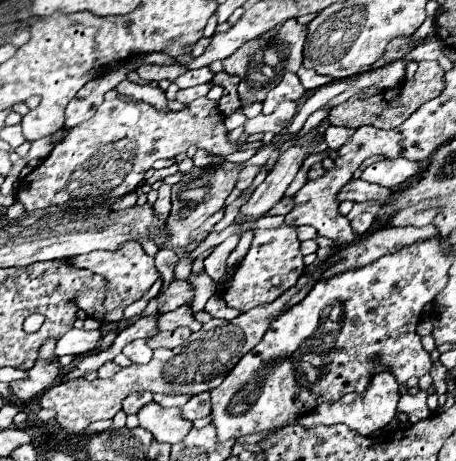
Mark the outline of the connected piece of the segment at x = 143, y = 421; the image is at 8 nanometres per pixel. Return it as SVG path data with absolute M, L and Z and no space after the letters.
M150 401L138 413L140 427L148 429L160 443L180 443L192 429L192 421L180 417L178 409L162 409L158 403Z

